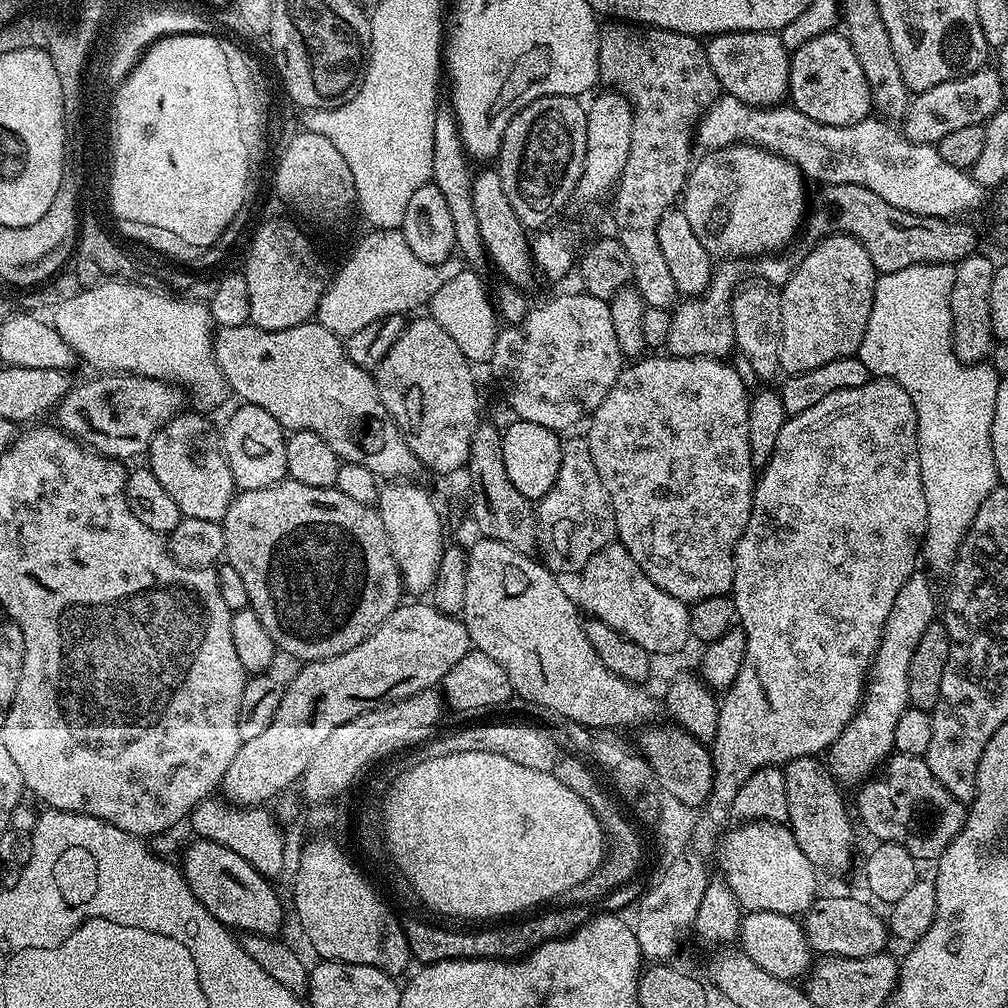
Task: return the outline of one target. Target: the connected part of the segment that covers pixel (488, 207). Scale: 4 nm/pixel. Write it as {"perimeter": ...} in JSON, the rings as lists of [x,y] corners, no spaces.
{"perimeter":[[[492,166],[484,168],[472,177],[472,193],[474,194],[474,214],[478,214],[478,226],[482,230],[482,240],[488,247],[489,261],[504,274],[503,279],[519,286],[527,286],[532,276],[534,277],[534,265],[532,263],[532,246],[530,243],[529,229],[525,228],[523,222],[514,212],[514,206],[510,204],[510,198],[506,196],[506,190],[500,181],[499,171]]]}

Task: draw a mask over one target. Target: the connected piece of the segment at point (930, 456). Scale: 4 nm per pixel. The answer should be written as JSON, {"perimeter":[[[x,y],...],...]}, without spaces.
{"perimeter":[[[911,264],[906,266],[906,270],[894,270],[885,272],[876,281],[874,290],[874,302],[870,310],[870,322],[866,322],[866,334],[862,334],[860,351],[858,358],[868,367],[869,373],[873,377],[892,380],[906,394],[910,394],[910,402],[914,402],[916,411],[916,421],[918,422],[918,450],[920,451],[920,477],[922,478],[922,490],[926,494],[926,506],[928,507],[928,525],[924,531],[924,543],[922,545],[922,560],[929,564],[936,572],[951,573],[958,558],[958,550],[974,522],[974,514],[978,514],[978,506],[986,502],[986,498],[998,486],[996,478],[996,467],[994,466],[994,454],[992,453],[992,443],[990,434],[992,433],[992,423],[994,422],[994,398],[998,398],[998,386],[1000,377],[991,371],[987,363],[978,364],[959,363],[952,351],[952,315],[950,314],[950,290],[956,281],[956,270],[950,264]]]}

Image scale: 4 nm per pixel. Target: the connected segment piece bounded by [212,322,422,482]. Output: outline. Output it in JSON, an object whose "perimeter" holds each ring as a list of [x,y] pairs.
{"perimeter":[[[251,322],[242,326],[226,326],[215,329],[212,349],[231,395],[236,395],[237,401],[262,406],[262,410],[266,410],[266,414],[270,414],[270,418],[278,421],[289,433],[318,434],[318,438],[322,438],[322,442],[326,442],[326,446],[330,446],[343,463],[366,466],[366,470],[384,482],[400,482],[415,477],[412,475],[421,471],[420,459],[414,450],[410,450],[386,406],[382,406],[375,375],[369,369],[350,362],[345,341],[328,326],[309,322],[273,332],[262,330]]]}

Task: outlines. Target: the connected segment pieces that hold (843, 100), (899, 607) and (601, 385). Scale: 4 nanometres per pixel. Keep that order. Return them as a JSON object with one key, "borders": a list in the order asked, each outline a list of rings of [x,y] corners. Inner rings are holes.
{"borders":[[[[833,30],[811,38],[793,51],[790,59],[790,104],[806,118],[826,126],[854,126],[873,115],[870,86],[862,66],[858,66],[858,58],[854,58],[847,35]]],[[[914,574],[904,583],[902,590],[898,590],[898,598],[894,598],[894,606],[890,606],[890,614],[886,618],[866,673],[866,687],[863,689],[856,713],[840,732],[840,737],[827,749],[826,764],[837,781],[845,780],[848,784],[859,785],[867,781],[888,757],[893,755],[894,730],[898,727],[898,718],[902,718],[902,714],[910,707],[910,654],[914,654],[914,646],[918,646],[922,634],[926,634],[928,625],[933,623],[935,616],[932,615],[935,612],[937,615],[938,600],[932,597],[927,582],[920,574]]],[[[577,290],[556,296],[537,308],[529,307],[520,324],[499,329],[490,367],[500,379],[513,417],[563,433],[563,428],[591,417],[622,371],[608,301]]]]}

